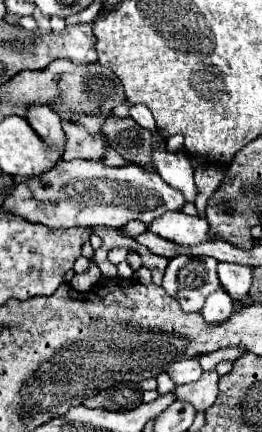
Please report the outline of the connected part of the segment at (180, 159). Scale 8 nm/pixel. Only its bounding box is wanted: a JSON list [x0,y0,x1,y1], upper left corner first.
[151,133,197,199]

